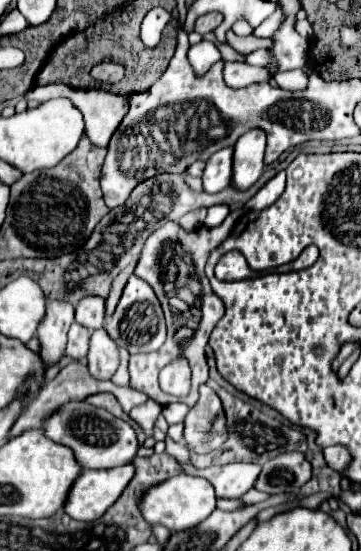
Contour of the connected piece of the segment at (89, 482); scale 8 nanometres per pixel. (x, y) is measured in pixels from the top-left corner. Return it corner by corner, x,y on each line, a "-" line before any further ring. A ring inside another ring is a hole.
133,464
113,470
83,470
77,484
73,484
73,490
69,492
65,512
77,520
101,518
117,502
133,476

